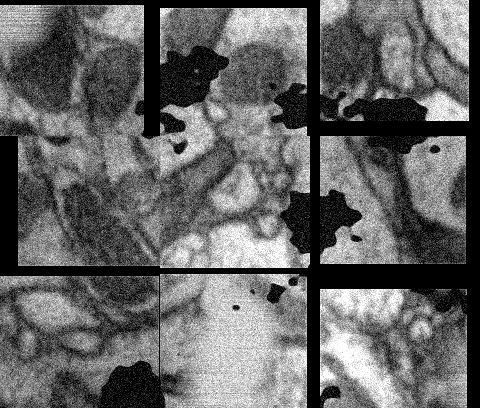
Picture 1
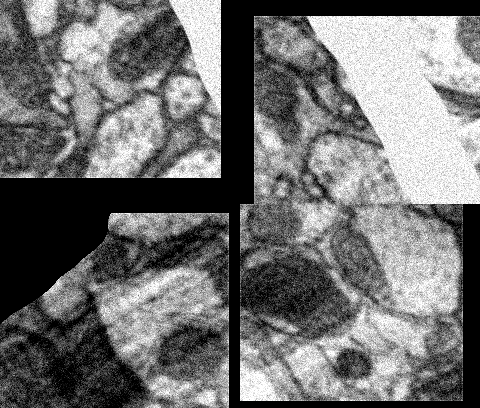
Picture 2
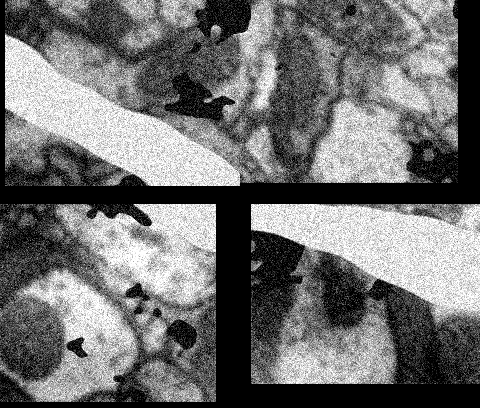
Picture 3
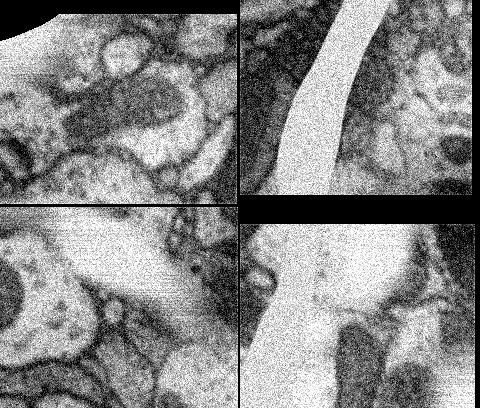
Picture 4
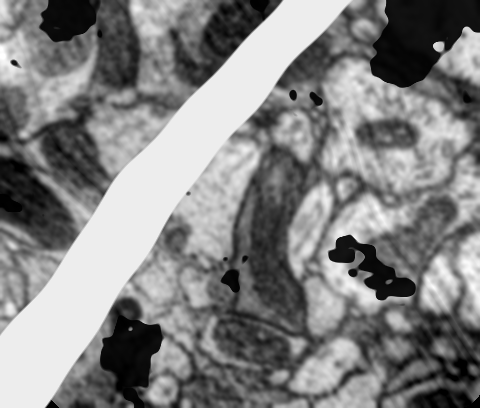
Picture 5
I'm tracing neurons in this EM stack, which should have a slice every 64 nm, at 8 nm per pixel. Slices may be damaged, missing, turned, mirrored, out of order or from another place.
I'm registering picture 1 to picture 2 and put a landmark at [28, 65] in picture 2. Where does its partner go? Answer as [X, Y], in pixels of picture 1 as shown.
[183, 211]

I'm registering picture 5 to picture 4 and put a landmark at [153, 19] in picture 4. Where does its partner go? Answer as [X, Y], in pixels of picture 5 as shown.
[428, 351]

